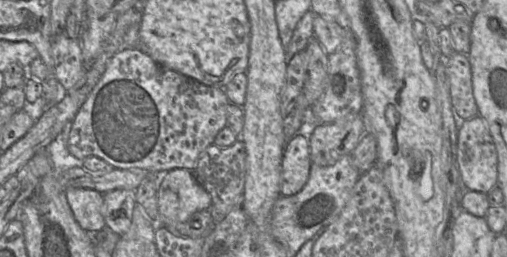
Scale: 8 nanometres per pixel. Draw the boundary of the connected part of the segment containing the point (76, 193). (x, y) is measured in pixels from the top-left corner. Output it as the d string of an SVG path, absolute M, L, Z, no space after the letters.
M70 187L65 190L67 202L80 227L97 234L105 227L102 215L103 194L92 189Z

